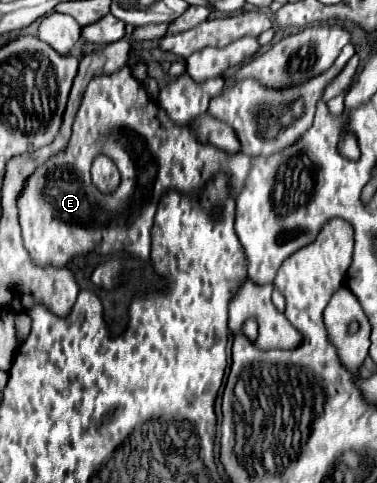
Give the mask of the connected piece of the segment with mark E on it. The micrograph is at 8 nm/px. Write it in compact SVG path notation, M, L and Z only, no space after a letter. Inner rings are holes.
M125 66L117 74L95 76L83 94L67 148L55 152L27 178L27 190L19 196L17 206L23 230L23 246L35 266L59 268L77 254L97 252L107 256L117 250L125 250L147 260L151 244L149 230L159 196L163 192L179 190L181 194L197 196L203 192L205 184L221 172L231 176L229 182L233 200L245 188L245 180L251 170L249 156L243 152L229 154L213 144L201 144L189 126L171 122L153 102L149 120L147 108L135 100L139 88L141 84ZM165 118L167 124L161 124ZM99 154L109 156L119 168L119 192L133 190L135 194L107 196L95 188L89 168L93 158ZM127 184L133 188L127 188Z

